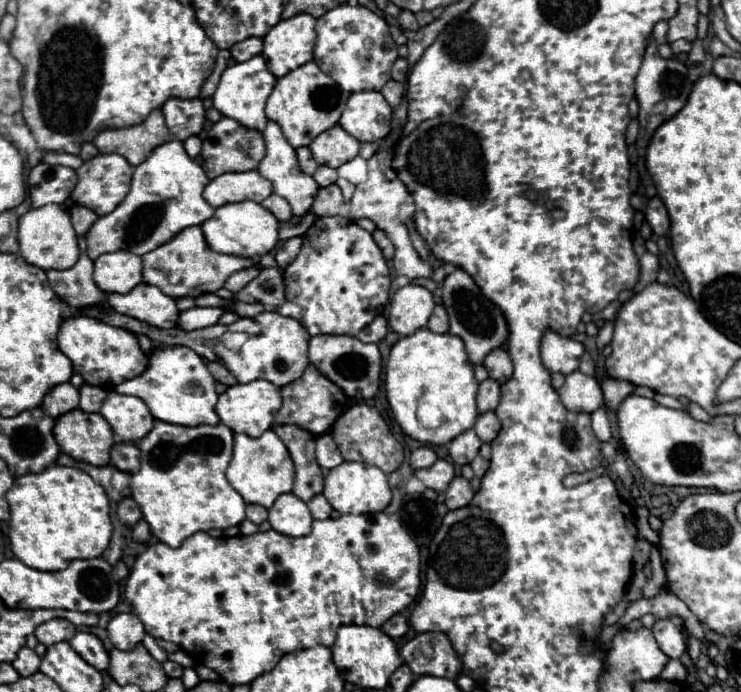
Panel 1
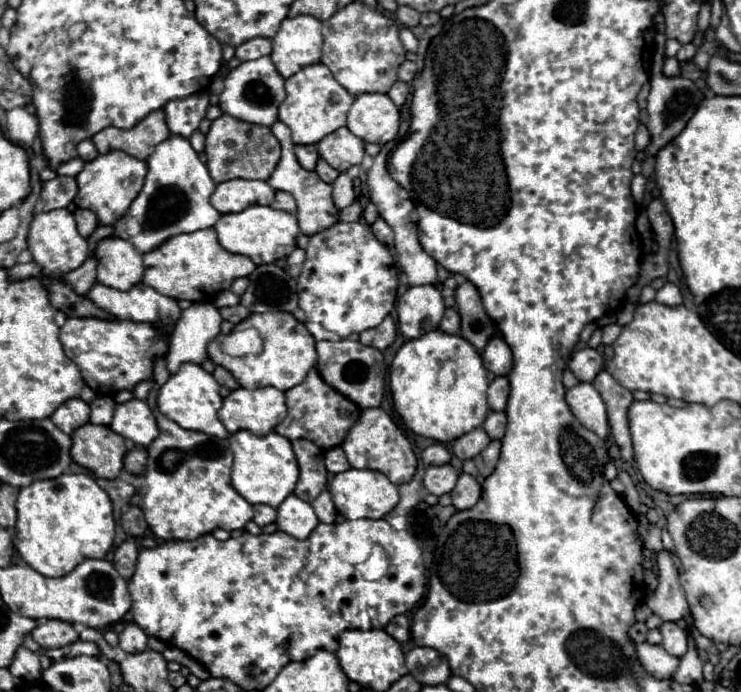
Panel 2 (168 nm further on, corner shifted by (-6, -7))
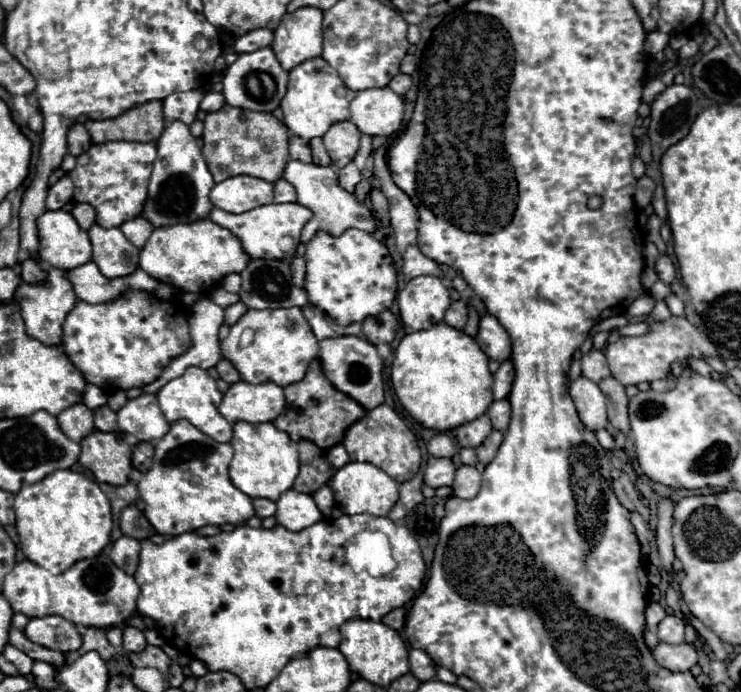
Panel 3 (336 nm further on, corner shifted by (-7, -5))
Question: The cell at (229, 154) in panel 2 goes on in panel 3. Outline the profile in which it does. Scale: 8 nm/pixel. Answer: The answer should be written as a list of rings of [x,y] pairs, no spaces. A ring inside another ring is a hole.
[[[224,105],[220,111],[208,113],[204,119],[202,155],[216,183],[236,175],[250,175],[274,183],[282,177],[284,167],[290,161],[288,137],[288,127],[272,113],[258,113]]]

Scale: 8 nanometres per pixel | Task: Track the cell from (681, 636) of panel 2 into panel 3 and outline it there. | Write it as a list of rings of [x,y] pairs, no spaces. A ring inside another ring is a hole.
[[[666,615],[656,627],[656,635],[662,643],[676,645],[684,641],[684,627],[686,627],[686,621],[680,615]]]

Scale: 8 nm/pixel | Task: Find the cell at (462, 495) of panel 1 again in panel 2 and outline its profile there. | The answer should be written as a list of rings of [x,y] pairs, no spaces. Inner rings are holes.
[[[461,475],[455,489],[451,491],[451,499],[453,499],[453,507],[457,511],[463,511],[463,509],[471,509],[475,507],[475,503],[479,501],[481,497],[481,485],[475,481],[475,477],[471,475]]]

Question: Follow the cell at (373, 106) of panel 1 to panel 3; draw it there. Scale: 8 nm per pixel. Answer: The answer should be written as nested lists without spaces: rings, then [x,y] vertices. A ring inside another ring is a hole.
[[[390,87],[364,89],[350,103],[350,121],[366,135],[392,135],[404,119],[404,101]]]

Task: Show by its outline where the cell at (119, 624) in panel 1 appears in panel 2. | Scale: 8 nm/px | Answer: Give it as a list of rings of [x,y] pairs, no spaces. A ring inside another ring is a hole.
[[[129,623],[121,633],[119,633],[119,647],[125,653],[141,653],[143,649],[147,649],[147,633],[143,633],[143,629],[139,629],[139,625]]]

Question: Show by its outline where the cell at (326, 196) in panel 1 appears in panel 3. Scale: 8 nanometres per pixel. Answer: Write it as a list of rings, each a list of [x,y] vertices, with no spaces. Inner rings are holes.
[[[348,163],[346,167],[338,169],[338,181],[340,181],[340,185],[342,185],[346,191],[352,193],[354,187],[356,187],[356,183],[362,181],[362,173],[360,173],[360,169],[356,167],[356,163]]]

